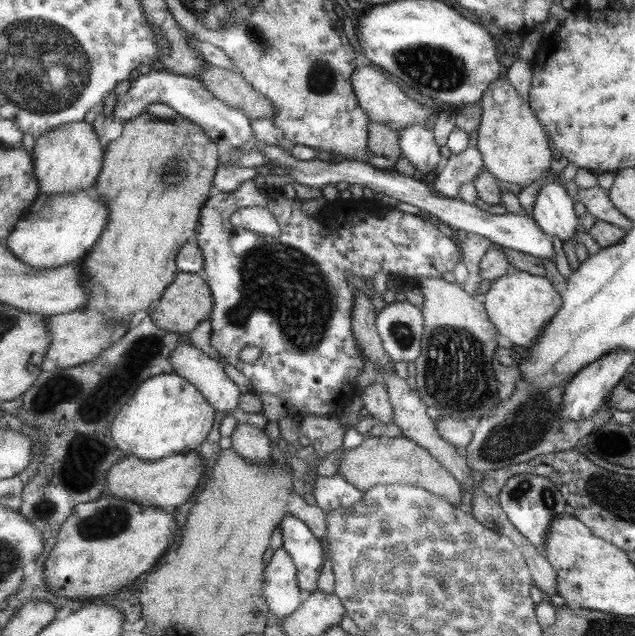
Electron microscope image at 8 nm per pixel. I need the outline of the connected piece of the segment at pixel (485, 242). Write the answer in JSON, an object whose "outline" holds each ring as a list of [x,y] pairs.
{"outline":[[[453,229],[454,242],[462,253],[462,263],[467,269],[467,279],[460,286],[468,295],[475,295],[477,284],[481,281],[478,276],[480,259],[483,259],[486,250],[497,247],[497,244],[484,236]]]}

